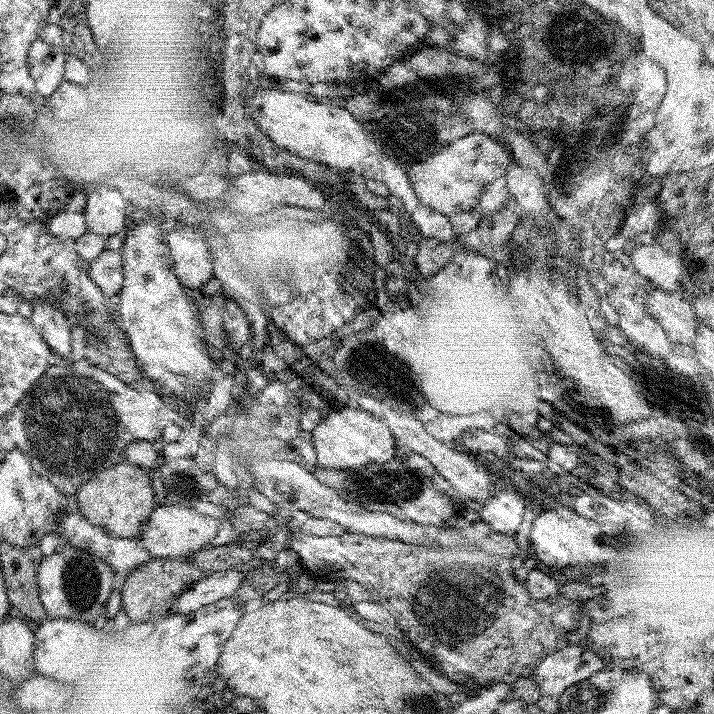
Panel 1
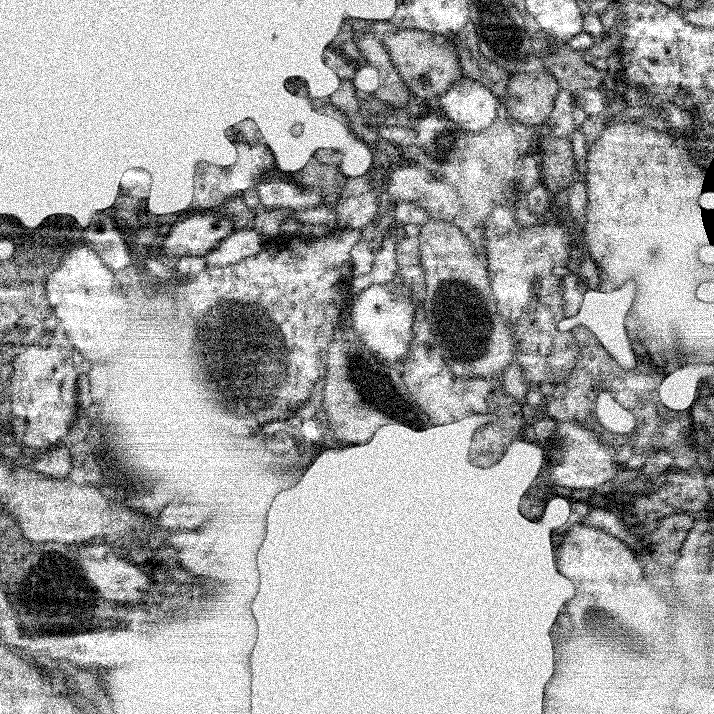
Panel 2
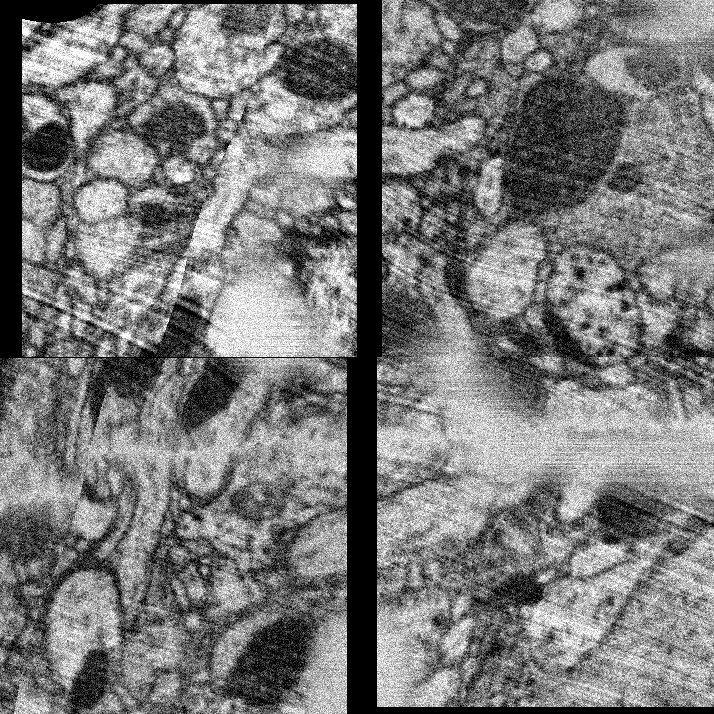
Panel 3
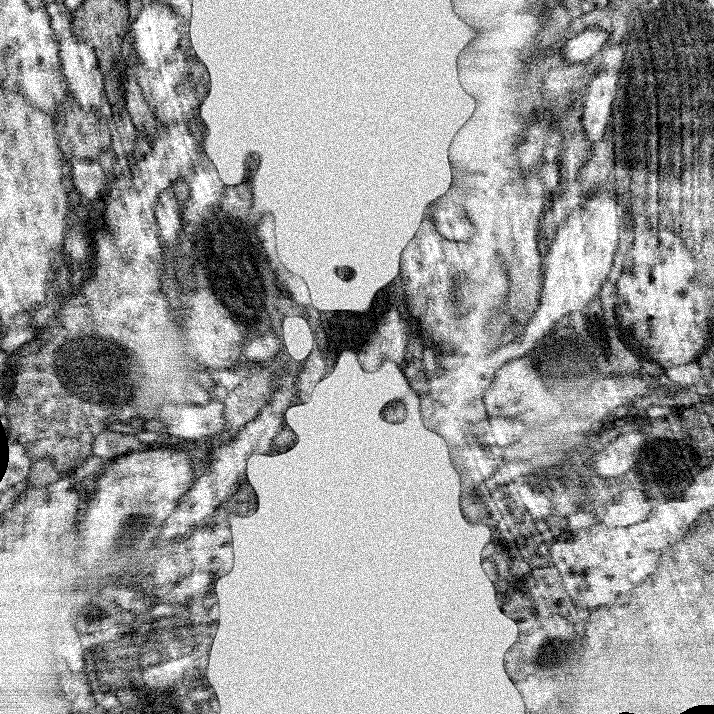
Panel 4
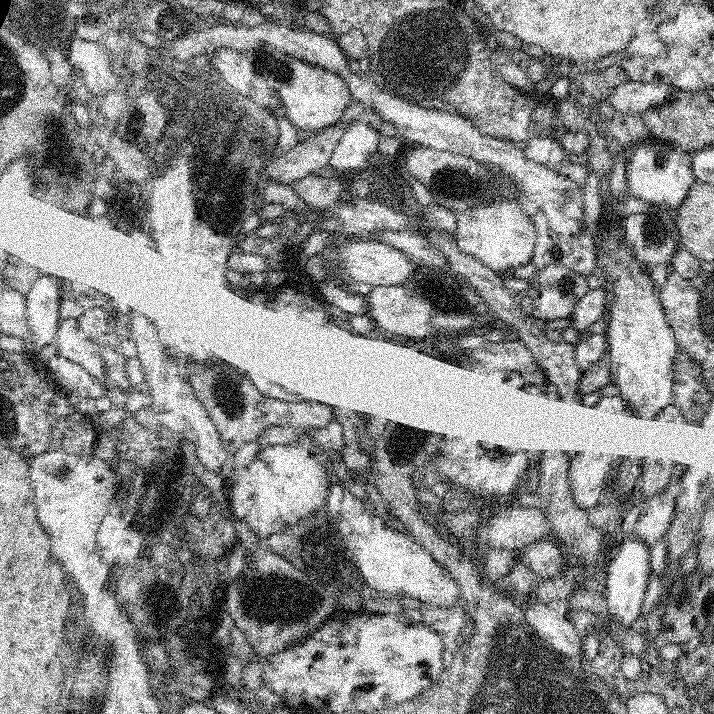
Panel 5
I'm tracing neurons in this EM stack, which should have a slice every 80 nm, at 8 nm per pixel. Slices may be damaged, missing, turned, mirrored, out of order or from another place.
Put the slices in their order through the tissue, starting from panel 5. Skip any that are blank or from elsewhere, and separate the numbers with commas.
5, 1, 4, 3, 2

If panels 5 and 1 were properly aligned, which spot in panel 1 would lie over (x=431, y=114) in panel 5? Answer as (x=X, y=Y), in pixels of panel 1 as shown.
(x=437, y=549)

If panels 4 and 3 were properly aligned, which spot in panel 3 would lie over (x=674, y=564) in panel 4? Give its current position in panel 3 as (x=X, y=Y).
(x=635, y=610)

